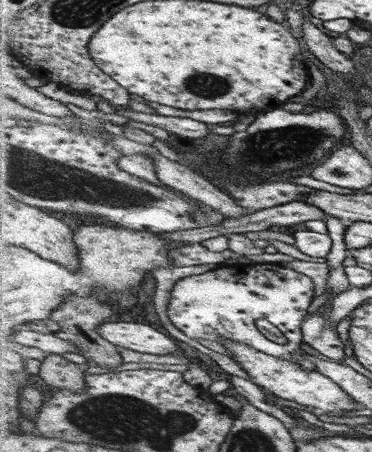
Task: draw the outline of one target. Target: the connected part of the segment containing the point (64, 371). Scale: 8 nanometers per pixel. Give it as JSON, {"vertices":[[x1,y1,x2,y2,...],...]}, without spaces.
{"vertices":[[48,354,37,368,44,381,51,386,77,393,87,389,85,367,65,359,61,354]]}

